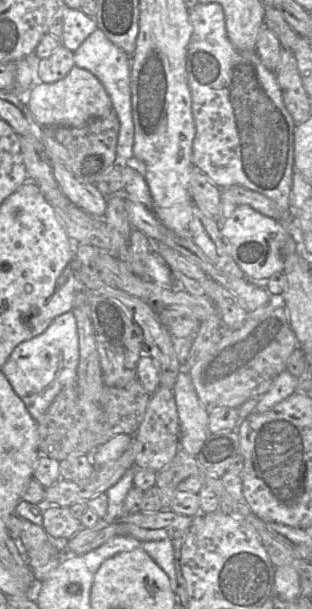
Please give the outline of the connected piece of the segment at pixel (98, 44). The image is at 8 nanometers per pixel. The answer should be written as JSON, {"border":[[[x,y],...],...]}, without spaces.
{"border":[[[97,27],[74,51],[73,60],[76,66],[90,71],[100,80],[112,100],[113,109],[118,116],[120,125],[117,141],[116,164],[119,166],[126,166],[127,162],[131,161],[137,172],[144,176],[146,166],[144,162],[135,158],[133,154],[134,123],[130,87],[131,57],[113,44],[103,31]]]}

